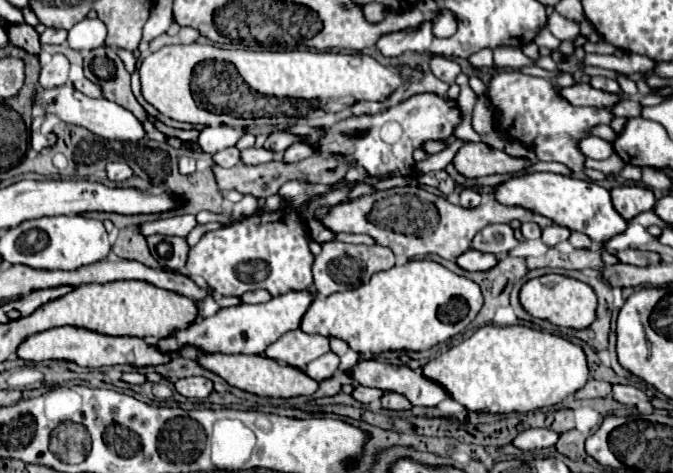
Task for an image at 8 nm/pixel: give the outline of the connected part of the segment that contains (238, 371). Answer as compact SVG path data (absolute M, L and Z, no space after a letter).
M198 353L198 365L222 377L228 385L260 397L300 397L318 391L318 381L300 373L294 367L282 367L274 359L262 355L224 355L224 353Z

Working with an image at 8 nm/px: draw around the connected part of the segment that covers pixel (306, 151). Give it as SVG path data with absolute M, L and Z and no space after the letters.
M294 143L294 145L290 145L290 147L286 149L284 161L286 161L286 163L300 161L300 159L306 159L306 157L310 157L310 155L314 155L314 153L316 153L316 151L314 151L314 147L312 147L310 143Z

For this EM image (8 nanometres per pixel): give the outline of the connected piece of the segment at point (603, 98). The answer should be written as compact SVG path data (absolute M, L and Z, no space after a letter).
M578 83L566 89L560 89L562 97L568 99L572 105L592 105L592 107L608 107L612 109L614 103L620 99L614 93L606 93L606 91L598 91L586 83Z

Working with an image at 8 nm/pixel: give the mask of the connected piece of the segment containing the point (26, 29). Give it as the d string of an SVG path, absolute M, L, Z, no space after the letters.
M6 23L4 25L6 33L8 33L8 39L12 45L16 47L22 47L24 51L32 53L32 55L38 55L40 53L40 35L34 27L22 23L22 25L14 25L14 23Z

